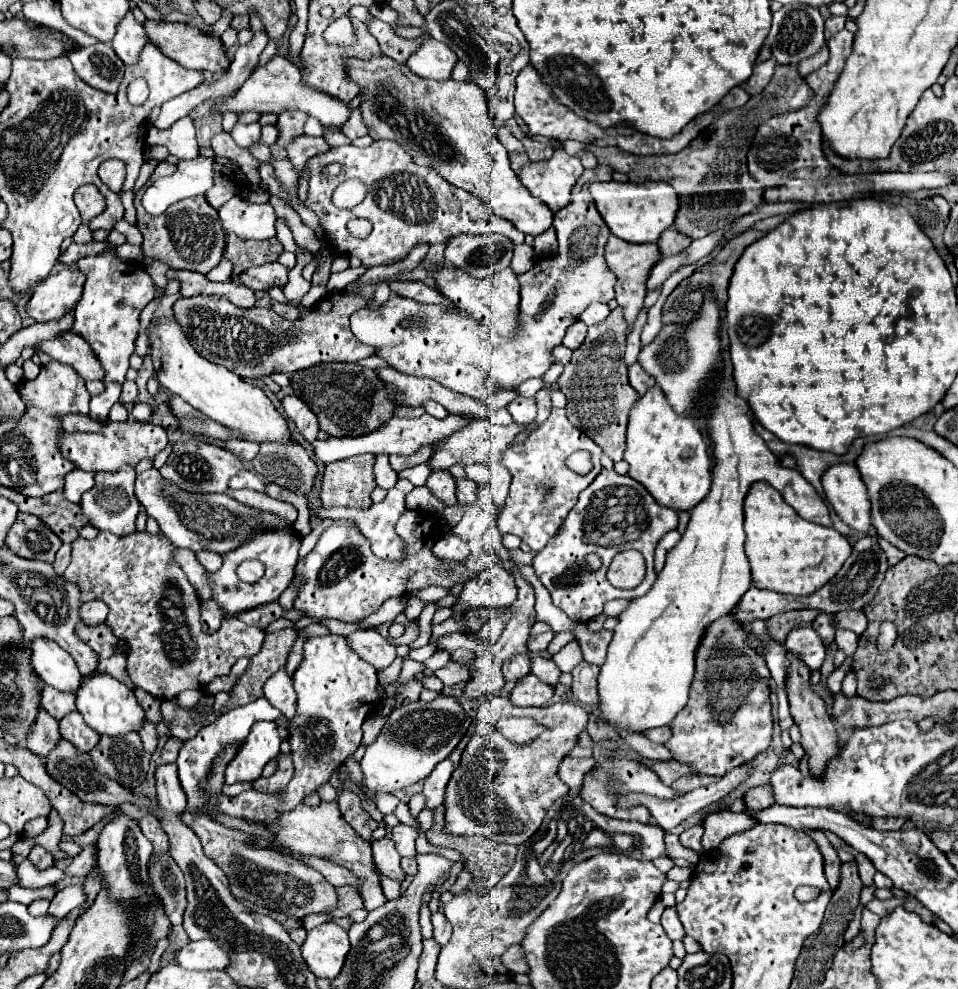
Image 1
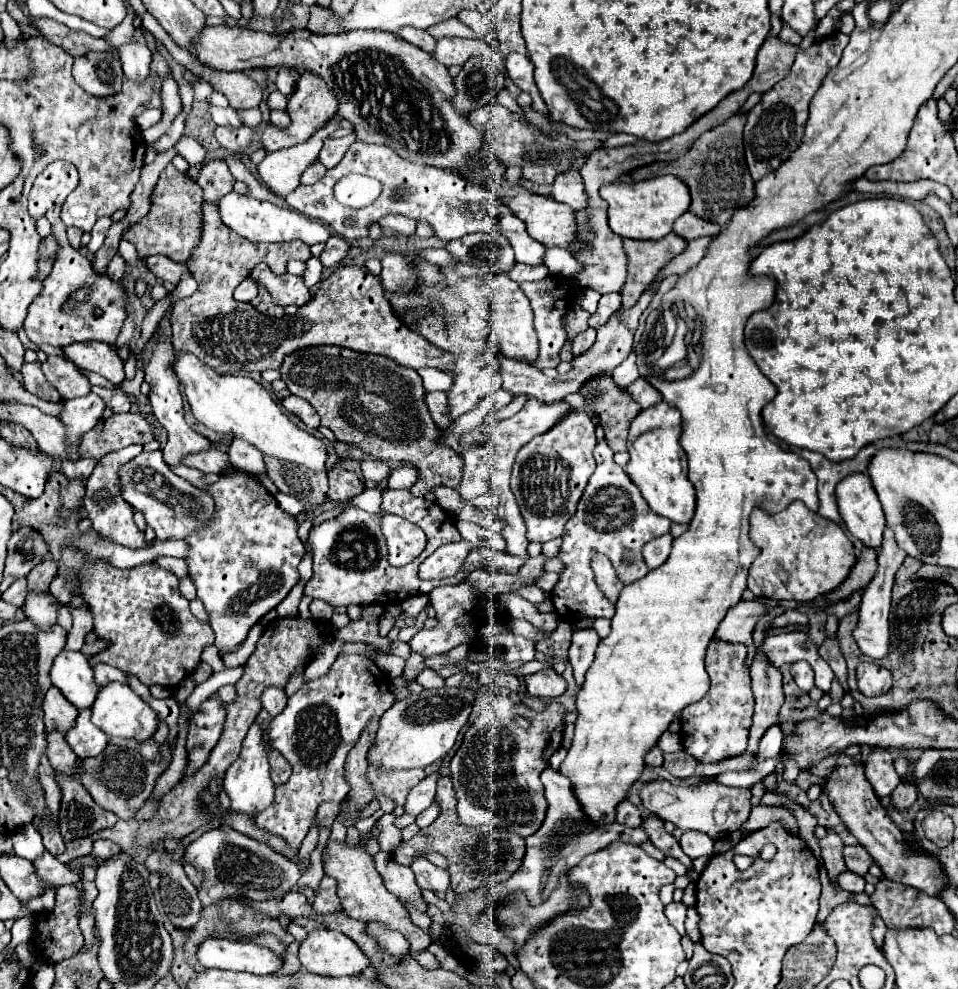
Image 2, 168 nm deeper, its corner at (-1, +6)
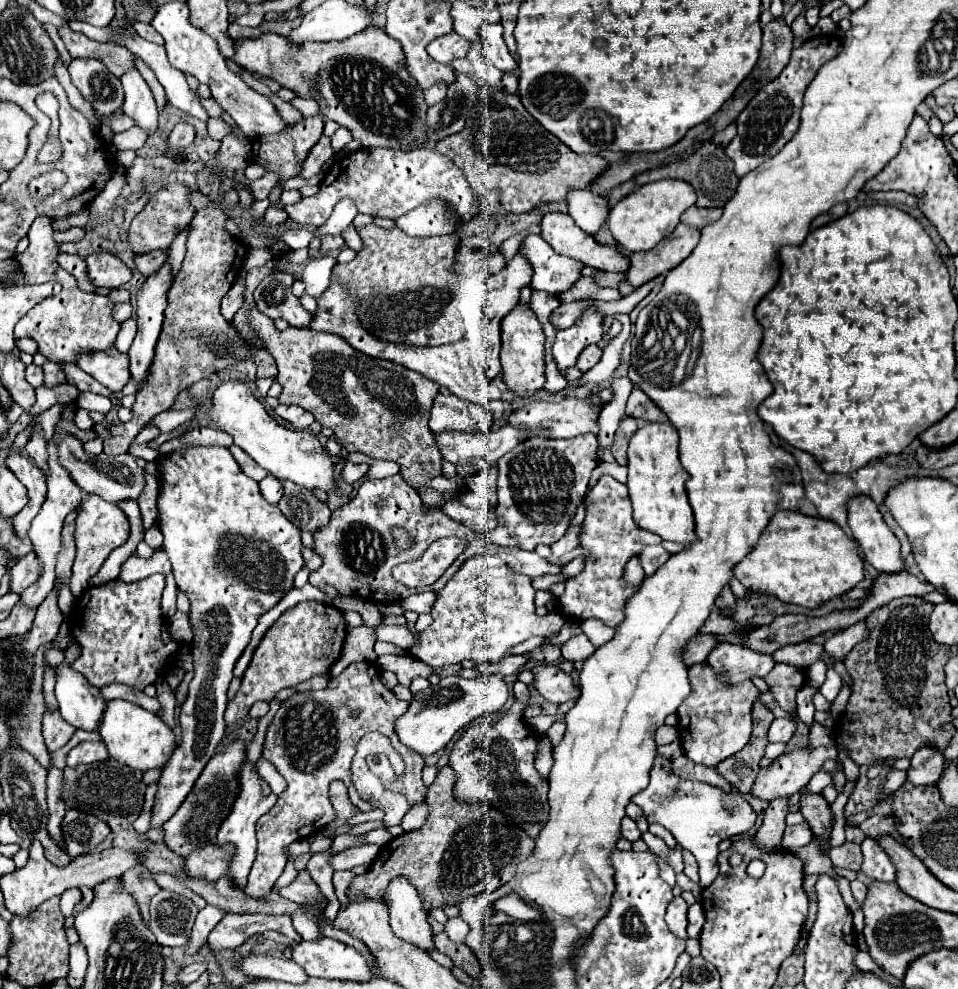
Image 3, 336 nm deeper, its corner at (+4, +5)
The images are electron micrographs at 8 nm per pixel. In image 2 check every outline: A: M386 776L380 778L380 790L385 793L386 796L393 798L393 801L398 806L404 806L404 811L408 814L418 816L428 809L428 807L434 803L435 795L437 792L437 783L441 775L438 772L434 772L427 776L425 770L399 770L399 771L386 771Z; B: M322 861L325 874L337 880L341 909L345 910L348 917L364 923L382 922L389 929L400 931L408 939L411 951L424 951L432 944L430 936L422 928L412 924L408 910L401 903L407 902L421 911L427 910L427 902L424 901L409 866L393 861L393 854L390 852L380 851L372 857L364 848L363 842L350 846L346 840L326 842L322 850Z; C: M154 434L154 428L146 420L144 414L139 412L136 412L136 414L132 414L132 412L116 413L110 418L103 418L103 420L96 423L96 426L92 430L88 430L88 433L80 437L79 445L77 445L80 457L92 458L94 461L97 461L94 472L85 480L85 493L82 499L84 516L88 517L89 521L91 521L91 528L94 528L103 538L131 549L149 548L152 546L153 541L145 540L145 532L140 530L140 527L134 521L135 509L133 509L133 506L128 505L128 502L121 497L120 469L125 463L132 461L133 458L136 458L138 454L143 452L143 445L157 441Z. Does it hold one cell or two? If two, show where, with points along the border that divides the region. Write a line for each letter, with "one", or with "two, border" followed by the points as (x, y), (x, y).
A: two, border (426, 776), (407, 793), (404, 805)
B: two, border (373, 857), (375, 869), (383, 885), (402, 901)
C: two, border (142, 445), (132, 443), (113, 450), (97, 461)

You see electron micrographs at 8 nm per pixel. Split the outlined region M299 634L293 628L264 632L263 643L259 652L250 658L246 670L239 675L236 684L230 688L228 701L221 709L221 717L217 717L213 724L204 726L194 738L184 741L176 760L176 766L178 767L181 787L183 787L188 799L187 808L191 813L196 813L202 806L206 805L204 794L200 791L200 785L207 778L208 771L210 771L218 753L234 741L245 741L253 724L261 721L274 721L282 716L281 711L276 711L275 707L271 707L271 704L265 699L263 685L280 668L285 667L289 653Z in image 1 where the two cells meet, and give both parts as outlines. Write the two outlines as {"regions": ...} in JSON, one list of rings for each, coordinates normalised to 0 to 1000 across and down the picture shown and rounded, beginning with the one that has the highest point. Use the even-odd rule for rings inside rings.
{"regions":[[[[306,635],[276,639],[270,659],[261,665],[257,677],[240,696],[238,709],[233,713],[231,722],[276,705],[275,693],[292,675],[297,674],[312,641]]],[[[277,705],[269,706],[261,712],[248,714],[248,716],[232,722],[231,725],[227,725],[222,732],[213,734],[203,746],[192,749],[184,768],[184,775],[186,776],[186,787],[189,796],[191,796],[196,808],[196,820],[205,822],[211,815],[215,814],[213,803],[209,800],[209,794],[216,787],[217,780],[219,780],[222,770],[224,770],[223,766],[228,761],[244,749],[256,749],[264,732],[272,729],[286,729],[293,724],[293,719],[288,719],[287,715],[283,715]]]]}

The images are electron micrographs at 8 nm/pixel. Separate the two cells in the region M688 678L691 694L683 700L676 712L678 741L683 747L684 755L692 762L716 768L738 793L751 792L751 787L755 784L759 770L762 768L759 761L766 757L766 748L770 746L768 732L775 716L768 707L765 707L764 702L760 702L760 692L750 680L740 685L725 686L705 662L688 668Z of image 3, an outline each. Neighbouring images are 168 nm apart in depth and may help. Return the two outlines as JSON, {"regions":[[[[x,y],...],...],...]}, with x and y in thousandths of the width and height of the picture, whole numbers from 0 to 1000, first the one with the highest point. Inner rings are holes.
{"regions":[[[[730,670],[718,675],[721,702],[708,715],[708,749],[714,763],[722,770],[747,777],[756,767],[770,762],[782,751],[785,742],[785,715],[793,700],[783,688],[757,694],[742,674]]],[[[789,708],[785,715],[785,742],[782,751],[770,762],[756,767],[747,774],[748,781],[759,788],[760,792],[770,802],[782,802],[795,777],[792,774],[799,764],[801,754],[804,754],[802,740],[809,724],[797,710]]]]}

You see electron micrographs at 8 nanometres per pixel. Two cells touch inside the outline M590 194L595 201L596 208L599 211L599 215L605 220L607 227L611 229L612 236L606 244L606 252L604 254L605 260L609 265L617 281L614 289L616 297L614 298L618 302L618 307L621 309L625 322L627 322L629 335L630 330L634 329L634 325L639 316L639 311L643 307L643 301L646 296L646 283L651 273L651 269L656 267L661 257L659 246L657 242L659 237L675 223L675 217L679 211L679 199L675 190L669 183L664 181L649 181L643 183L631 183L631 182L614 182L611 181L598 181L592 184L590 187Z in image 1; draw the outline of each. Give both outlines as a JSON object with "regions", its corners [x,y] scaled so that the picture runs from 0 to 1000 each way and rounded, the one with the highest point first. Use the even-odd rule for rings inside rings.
{"regions":[[[[624,183],[616,189],[616,196],[639,238],[661,247],[686,246],[692,235],[704,228],[710,210],[708,197],[700,187],[693,183]]],[[[637,239],[633,247],[633,255],[630,257],[632,263],[636,268],[644,284],[642,286],[641,292],[643,300],[641,301],[645,305],[645,310],[648,312],[651,320],[652,326],[654,326],[657,339],[658,334],[662,333],[662,329],[667,320],[667,314],[671,310],[671,304],[674,299],[674,286],[680,276],[680,272],[685,270],[688,266],[690,260],[690,255],[688,254],[688,249],[686,246],[673,246],[673,247],[661,247],[654,246],[652,243],[644,241],[644,239]]]]}

